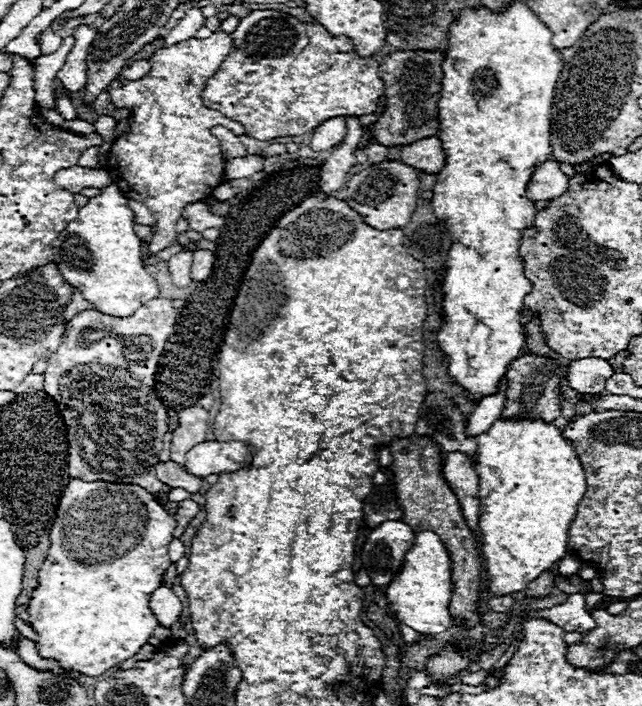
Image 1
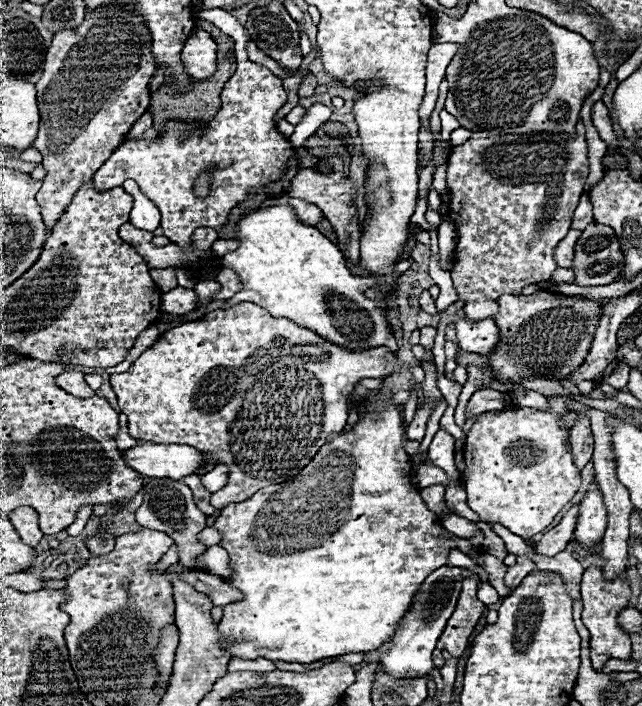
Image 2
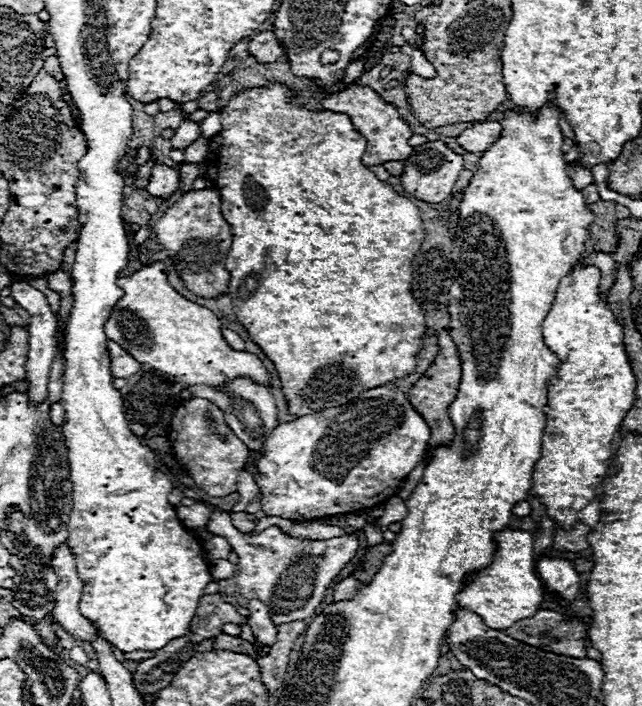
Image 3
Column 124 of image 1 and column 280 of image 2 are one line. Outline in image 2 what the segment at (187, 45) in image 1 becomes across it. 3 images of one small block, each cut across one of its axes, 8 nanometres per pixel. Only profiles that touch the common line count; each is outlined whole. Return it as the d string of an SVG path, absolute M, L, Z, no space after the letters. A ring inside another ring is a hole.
M212 8L204 10L200 18L212 22L236 42L238 68L222 90L218 114L200 126L168 120L160 136L124 142L94 174L94 186L98 190L122 186L124 180L136 180L142 192L158 206L164 236L182 250L190 250L196 228L214 228L220 232L232 208L242 204L248 194L262 192L270 198L288 194L292 180L300 172L294 146L278 132L274 122L276 112L286 102L282 80L266 66L248 60L246 42L250 36L230 12ZM204 170L212 170L212 186L210 194L200 198L194 194L194 182Z

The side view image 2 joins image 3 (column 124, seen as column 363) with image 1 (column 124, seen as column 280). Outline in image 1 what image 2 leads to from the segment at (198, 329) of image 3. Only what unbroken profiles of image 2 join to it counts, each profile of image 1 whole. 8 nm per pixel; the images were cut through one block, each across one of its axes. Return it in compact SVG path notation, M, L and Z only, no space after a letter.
M116 186L104 188L100 196L80 208L76 222L72 222L54 242L54 262L66 282L78 288L98 312L124 318L132 316L142 304L160 294L158 282L146 272L142 242L134 232L134 214L126 202L126 196Z

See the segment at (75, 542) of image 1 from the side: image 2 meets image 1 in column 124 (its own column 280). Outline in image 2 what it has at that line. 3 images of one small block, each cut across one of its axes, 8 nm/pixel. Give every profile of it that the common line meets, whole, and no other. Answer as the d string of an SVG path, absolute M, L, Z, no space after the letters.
M382 390L378 396L370 396L366 400L366 414L358 420L358 424L348 434L338 434L328 444L324 444L320 448L320 452L316 454L316 458L294 480L262 488L244 502L228 504L222 510L222 514L218 516L218 520L214 522L214 528L218 528L222 532L220 546L228 550L230 566L234 568L234 574L230 578L226 578L226 582L236 586L238 590L242 590L246 596L238 604L224 606L224 616L220 620L220 634L224 634L224 638L234 638L234 644L226 648L232 656L248 658L248 660L262 656L272 662L284 660L284 662L310 664L310 662L316 662L322 658L378 650L382 644L386 644L396 634L402 618L412 608L414 594L418 592L420 584L428 578L428 574L432 574L432 570L438 570L440 566L448 564L448 554L450 554L450 550L456 548L456 542L452 542L450 538L442 538L442 534L450 534L450 532L440 524L440 516L434 514L432 510L428 510L428 506L420 498L418 488L412 484L412 466L414 464L402 446L404 426L400 420L398 406L388 404L390 398L392 398L392 394L382 394Z

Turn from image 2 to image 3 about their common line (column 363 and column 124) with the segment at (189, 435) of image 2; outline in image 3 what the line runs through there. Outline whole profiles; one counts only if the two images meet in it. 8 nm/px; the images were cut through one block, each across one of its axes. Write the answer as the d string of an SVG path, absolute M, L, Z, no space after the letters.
M108 340L108 354L110 354L110 370L114 378L130 378L142 368L140 362L136 362L124 348L120 348L112 340Z

